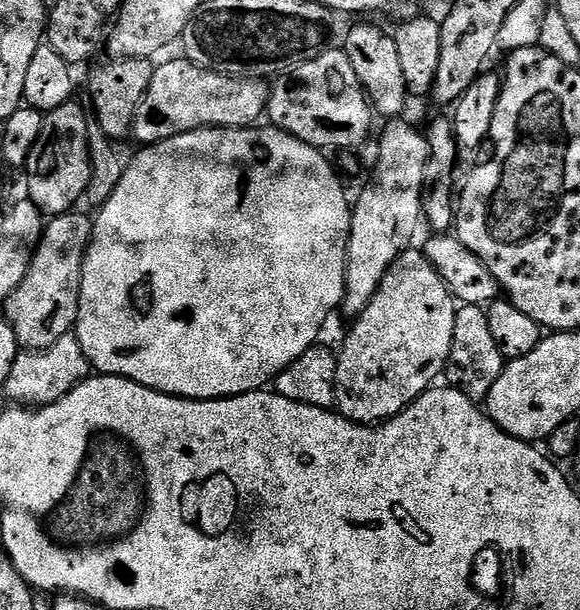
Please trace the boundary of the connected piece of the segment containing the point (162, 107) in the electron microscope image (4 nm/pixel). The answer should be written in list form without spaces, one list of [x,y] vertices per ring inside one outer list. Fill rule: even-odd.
[[[169,60],[166,64],[158,63],[153,69],[153,77],[151,78],[151,86],[147,90],[145,95],[145,101],[139,106],[137,111],[137,117],[133,123],[133,131],[131,133],[132,139],[138,140],[138,145],[148,146],[151,144],[158,144],[161,140],[166,140],[167,138],[175,138],[179,134],[187,134],[188,132],[194,132],[200,128],[251,128],[258,123],[257,120],[266,115],[269,106],[269,90],[270,85],[266,83],[264,79],[261,78],[250,78],[247,76],[230,76],[220,70],[214,70],[212,67],[204,66],[205,68],[200,68],[197,64],[192,64],[189,60]]]

